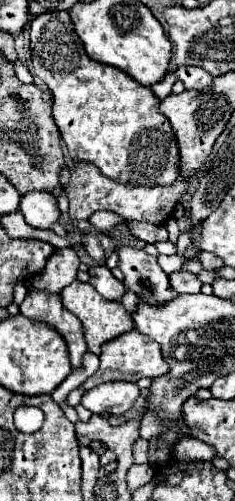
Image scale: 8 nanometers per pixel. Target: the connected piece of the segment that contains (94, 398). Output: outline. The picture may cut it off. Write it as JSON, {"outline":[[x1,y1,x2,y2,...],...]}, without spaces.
{"outline":[[115,381,115,383,97,385,91,391,87,391,81,397,81,405,95,415,105,415,105,413,123,415,125,411,131,409,137,397,139,397,137,383]]}

